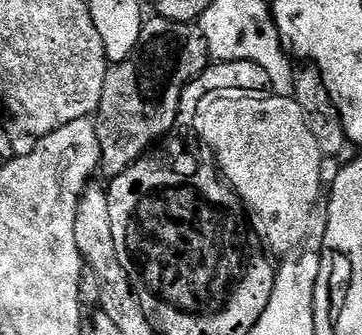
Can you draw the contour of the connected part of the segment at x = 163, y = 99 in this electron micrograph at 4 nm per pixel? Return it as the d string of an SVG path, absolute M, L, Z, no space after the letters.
M157 17L147 18L143 22L136 49L132 49L132 53L123 63L115 63L107 70L104 97L98 106L96 119L102 154L100 171L101 174L106 174L107 180L115 179L128 170L136 160L143 158L155 146L153 143L157 139L164 138L173 129L174 122L179 122L180 119L178 110L185 87L206 67L211 66L211 63L208 41L204 41L204 33L198 23L181 23Z

